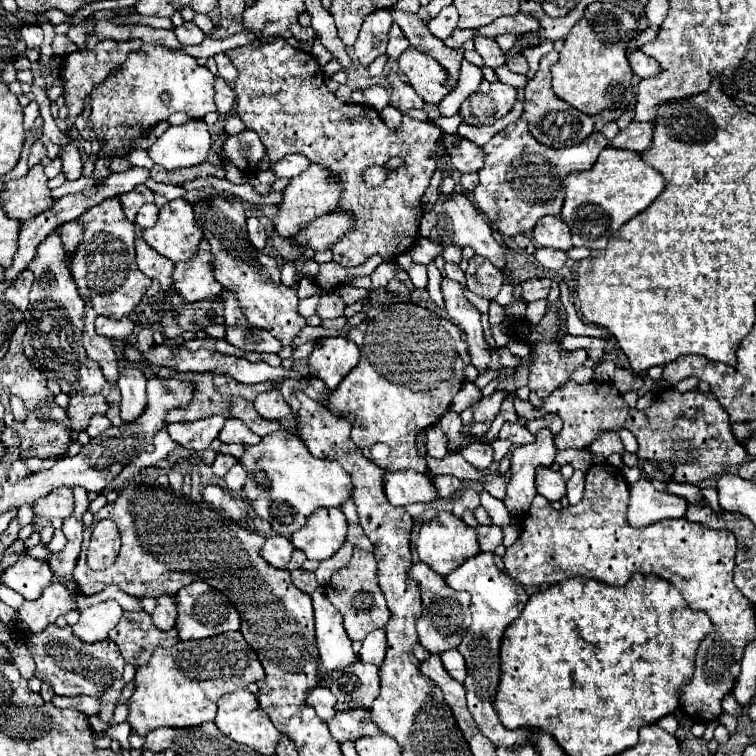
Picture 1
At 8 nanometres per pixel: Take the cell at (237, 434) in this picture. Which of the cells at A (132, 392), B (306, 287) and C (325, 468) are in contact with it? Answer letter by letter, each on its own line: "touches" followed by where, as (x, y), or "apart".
A: apart
B: apart
C: touches (256, 443)

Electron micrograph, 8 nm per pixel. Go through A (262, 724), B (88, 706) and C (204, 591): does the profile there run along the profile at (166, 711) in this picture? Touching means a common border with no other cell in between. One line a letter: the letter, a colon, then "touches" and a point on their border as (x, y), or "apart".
A: touches (221, 698)
B: apart
C: touches (208, 636)

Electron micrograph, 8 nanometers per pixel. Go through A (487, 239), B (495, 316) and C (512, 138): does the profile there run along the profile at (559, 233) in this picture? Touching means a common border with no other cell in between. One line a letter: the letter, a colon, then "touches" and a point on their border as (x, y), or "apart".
A: apart
B: apart
C: touches (541, 218)

